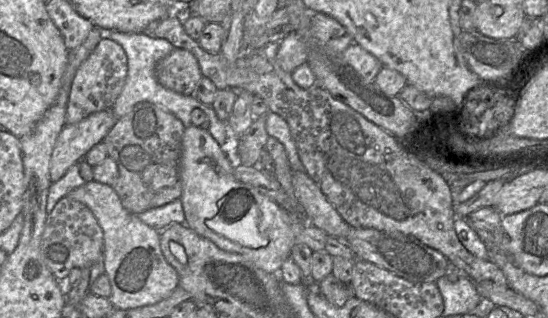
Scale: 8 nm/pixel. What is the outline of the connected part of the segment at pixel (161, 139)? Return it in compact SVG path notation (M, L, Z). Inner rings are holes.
M140 102L118 119L104 138L108 156L118 166L119 177L114 186L123 207L135 215L152 208L155 195L179 181L182 137L185 126L175 115L151 103Z

